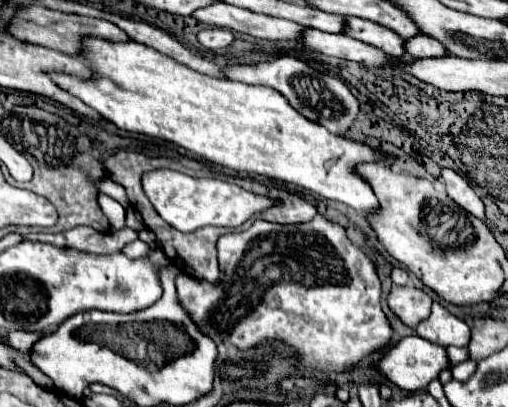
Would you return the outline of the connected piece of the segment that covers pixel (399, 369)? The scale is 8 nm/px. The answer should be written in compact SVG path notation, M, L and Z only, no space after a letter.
M417 334L403 338L401 342L397 342L377 364L379 370L387 376L387 380L391 380L395 386L403 388L403 390L423 390L427 388L427 384L435 378L439 378L441 370L449 368L449 356L447 356L447 348L437 346Z

